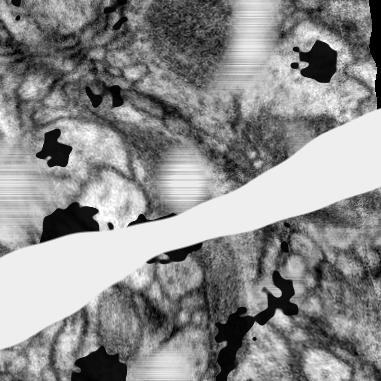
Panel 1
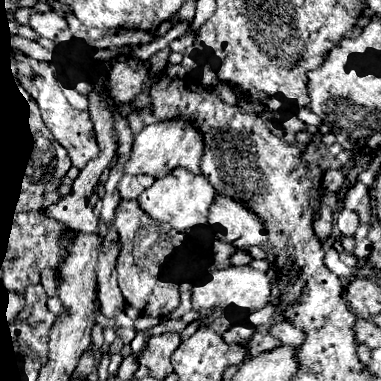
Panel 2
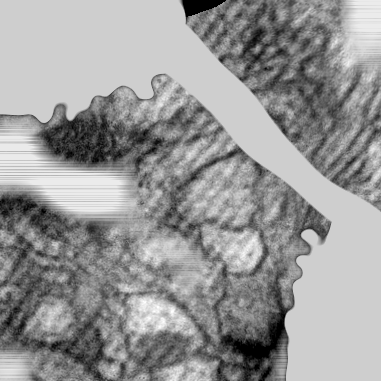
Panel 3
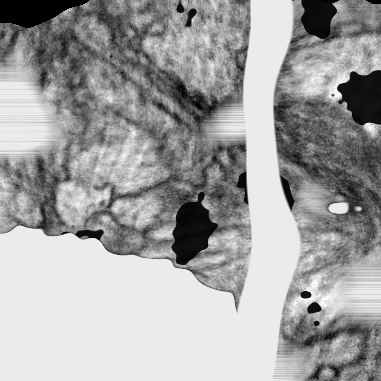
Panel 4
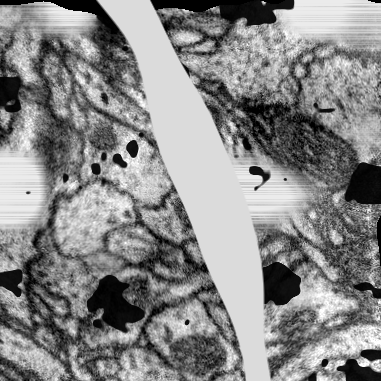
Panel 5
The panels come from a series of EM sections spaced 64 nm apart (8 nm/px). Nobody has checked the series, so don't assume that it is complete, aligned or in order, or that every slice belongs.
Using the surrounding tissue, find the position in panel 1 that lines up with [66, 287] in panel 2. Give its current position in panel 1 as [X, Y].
[17, 364]

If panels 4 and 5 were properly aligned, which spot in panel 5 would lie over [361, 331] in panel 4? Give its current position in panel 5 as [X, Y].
[371, 324]

